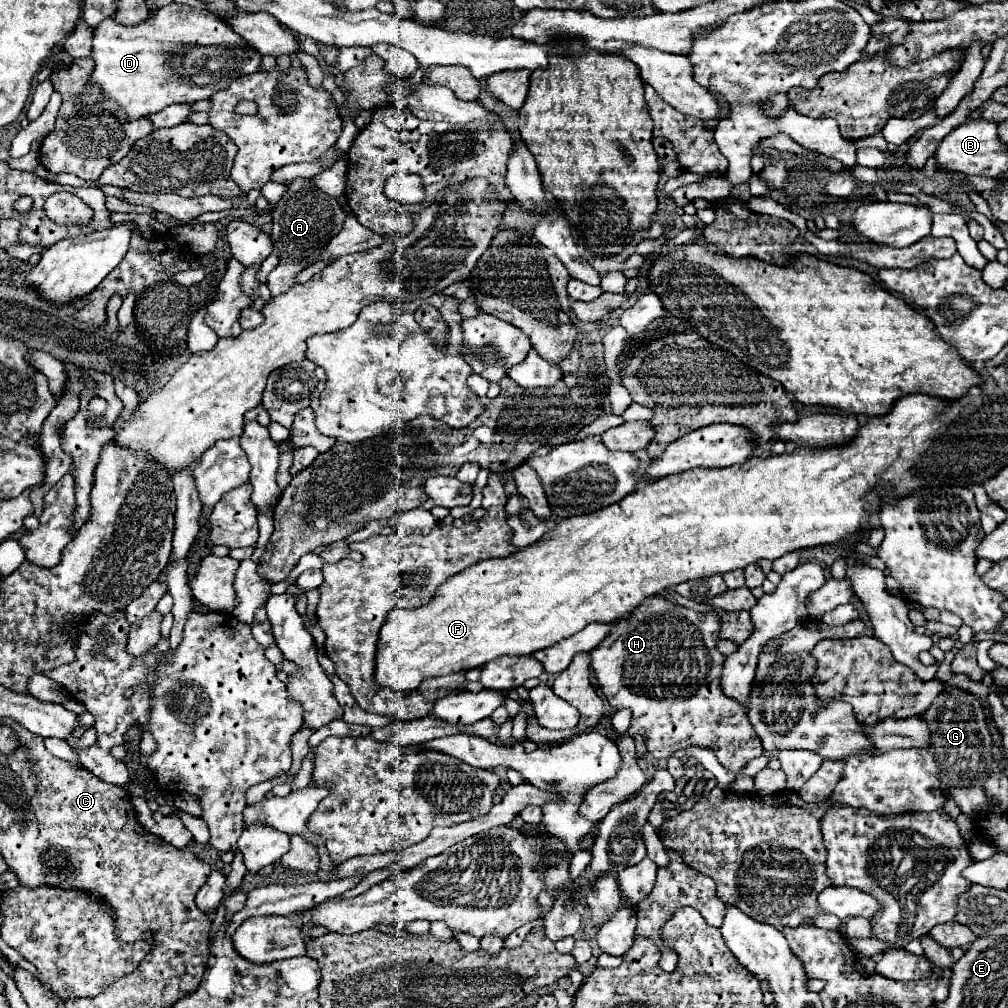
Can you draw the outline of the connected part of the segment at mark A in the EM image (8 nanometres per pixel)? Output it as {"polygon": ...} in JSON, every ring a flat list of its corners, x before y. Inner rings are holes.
{"polygon":[[297,177,287,185,285,195,273,209,271,239,275,245,275,253,279,255,279,265,267,277,267,285,269,285,269,291,273,297,291,289,297,283,295,277,305,267,309,267,321,259,321,253,327,247,327,243,331,241,331,237,335,237,341,231,345,217,347,217,347,213,339,207,337,199,327,195,325,191,321,191,319,187,315,187,313,179]]}

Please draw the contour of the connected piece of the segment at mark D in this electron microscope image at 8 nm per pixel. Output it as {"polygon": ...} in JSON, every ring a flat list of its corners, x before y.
{"polygon":[[169,3,137,25,121,25,113,17,107,17,93,27,91,59,95,61,95,69,87,81,87,91,99,89,105,99,113,99,127,113,129,121,135,121,173,103,209,99,221,87,225,89,231,85,231,81,235,81,239,75,255,71,255,65,251,65,251,61,247,63,247,59,255,59,259,63,259,55,247,55,245,51,249,51,249,45,209,9,191,9,187,5]]}

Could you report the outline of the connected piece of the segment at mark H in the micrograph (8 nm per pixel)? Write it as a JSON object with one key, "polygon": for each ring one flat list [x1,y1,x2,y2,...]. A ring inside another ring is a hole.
{"polygon":[[653,595,653,597,645,599,645,601,629,615,629,619,621,619,621,621,613,627,613,631,609,633,609,637,607,637,599,647,595,647,595,649,589,653,589,655,591,655,591,669,595,671,597,681,599,681,599,685,601,685,601,691,603,691,603,695,607,697,609,705,611,705,613,709,623,709,623,707,627,707,627,709,633,711,633,719,631,719,631,725,629,725,629,731,627,731,627,733,629,733,629,735,637,735,639,731,645,731,645,745,647,745,649,753,651,753,655,759,667,759,671,753,675,753,675,751,679,751,679,749,683,749,683,747,689,747,689,745,705,745,705,747,711,747,711,749,717,753,717,759,719,759,727,769,731,769,731,771,737,773,747,761,763,755,765,751,763,751,763,745,761,745,757,733,751,729,751,723,747,721,745,707,743,707,741,703,737,703,735,699,727,697,727,695,723,693,723,689,721,689,723,655,715,649,717,637,719,637,719,615,717,615,717,611,697,613,697,611,685,609,685,607,681,607,681,605,675,605,675,603,671,603,671,601,667,601,667,599,659,597,659,595]]}

